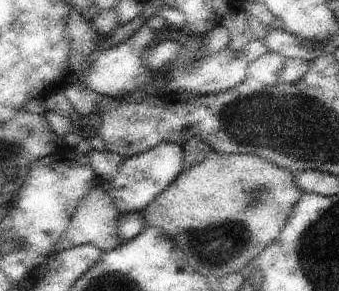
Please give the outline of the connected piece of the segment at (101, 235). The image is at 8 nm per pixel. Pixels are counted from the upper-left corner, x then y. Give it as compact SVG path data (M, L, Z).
M94 186L78 208L74 210L71 224L57 247L57 251L64 248L92 244L103 252L119 248L120 240L120 212L110 200L110 196L99 186Z

